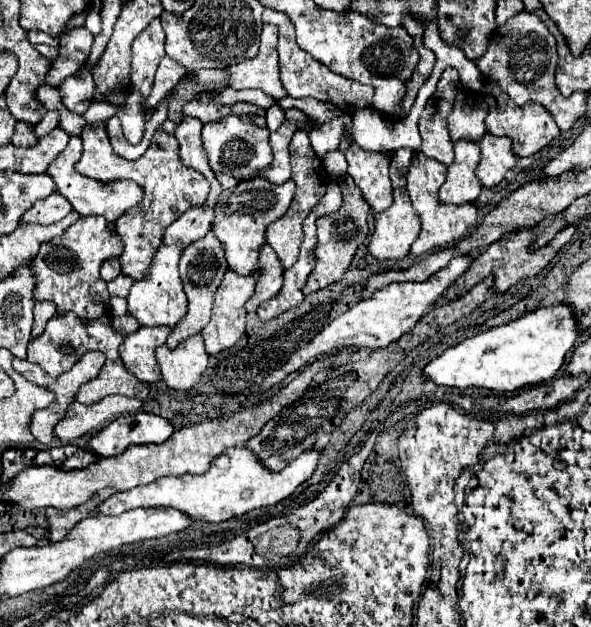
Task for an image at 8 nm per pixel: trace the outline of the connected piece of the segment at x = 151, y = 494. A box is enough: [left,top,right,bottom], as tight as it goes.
[96,448,320,522]

